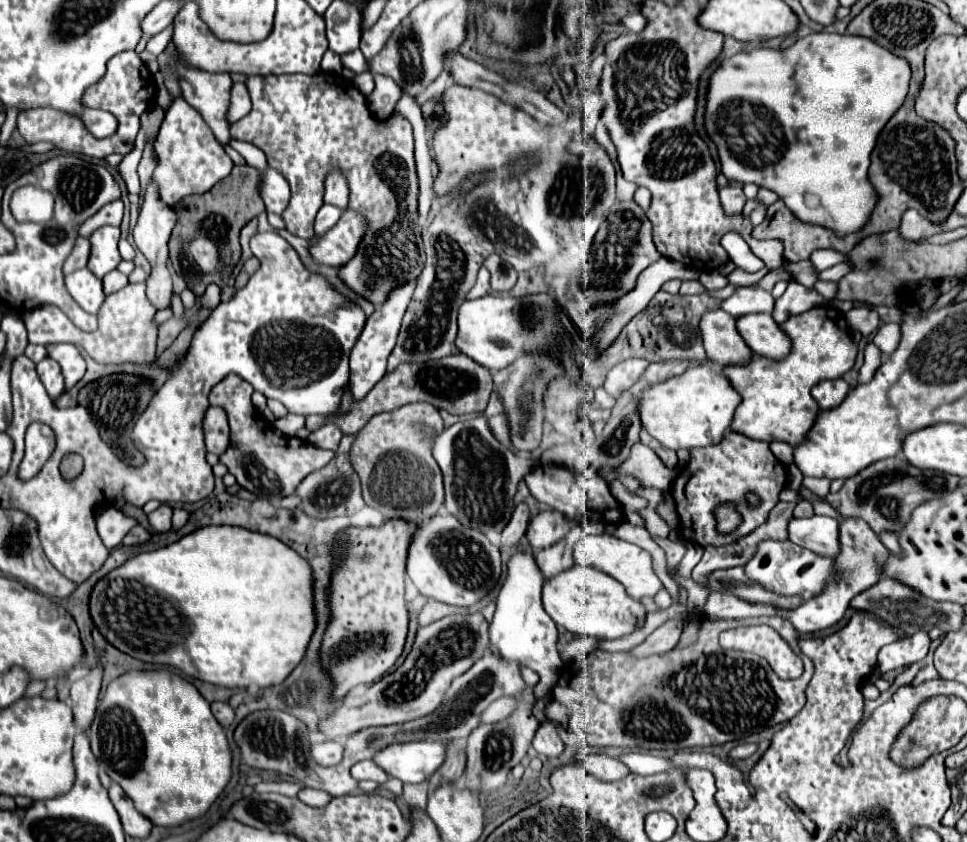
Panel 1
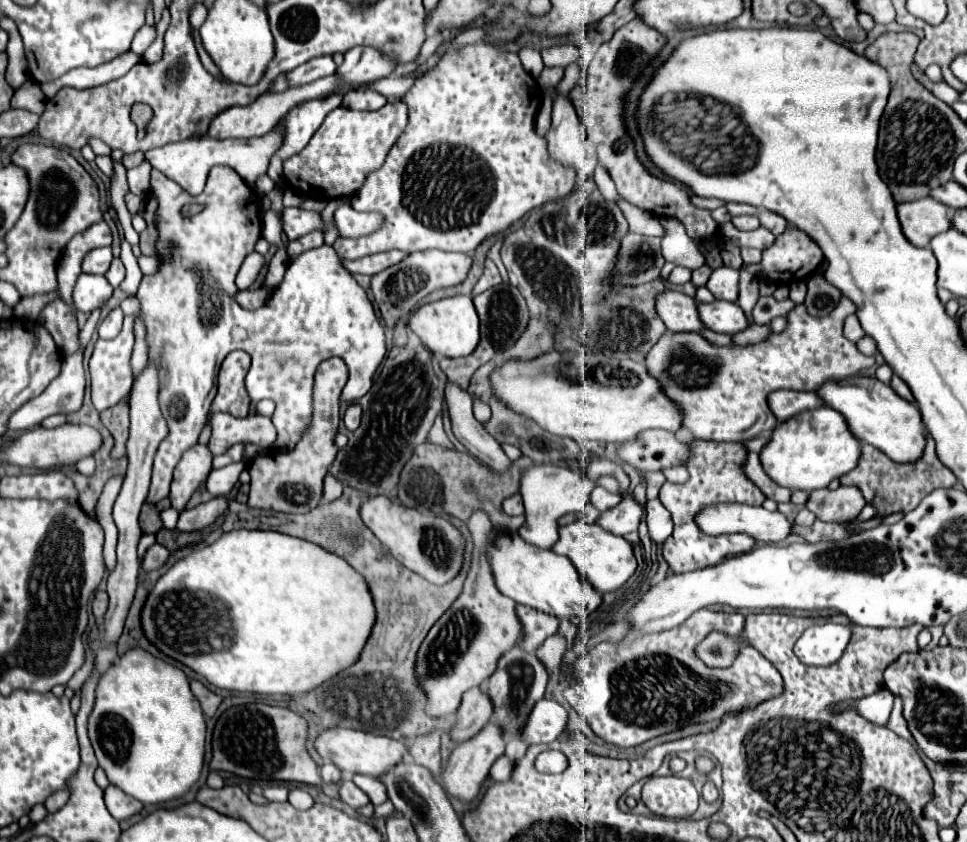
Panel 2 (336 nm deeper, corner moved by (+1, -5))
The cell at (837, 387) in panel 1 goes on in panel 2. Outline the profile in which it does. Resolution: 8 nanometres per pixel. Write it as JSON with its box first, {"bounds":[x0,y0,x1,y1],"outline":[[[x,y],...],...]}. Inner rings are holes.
{"bounds":[768,389,822,423],"outline":[[[782,389],[782,391],[774,391],[772,395],[768,395],[768,407],[772,407],[780,423],[794,417],[796,413],[816,409],[820,405],[822,405],[822,399],[816,393],[808,393],[808,391],[784,391]]]}

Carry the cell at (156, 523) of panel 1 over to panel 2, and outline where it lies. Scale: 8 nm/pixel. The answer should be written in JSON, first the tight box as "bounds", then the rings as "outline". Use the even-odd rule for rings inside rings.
{"bounds":[170,443,212,511],"outline":[[[196,443],[182,455],[180,463],[174,469],[174,481],[170,489],[170,501],[174,509],[182,511],[186,507],[192,493],[200,487],[200,483],[206,481],[210,469],[212,469],[212,453],[208,445]]]}

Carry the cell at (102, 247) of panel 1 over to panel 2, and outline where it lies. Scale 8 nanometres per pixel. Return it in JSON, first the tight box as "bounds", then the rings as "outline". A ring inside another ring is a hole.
{"bounds":[82,247,112,275],"outline":[[[100,247],[92,249],[82,263],[84,273],[94,273],[94,275],[104,275],[110,269],[112,263],[112,249],[110,247]]]}

